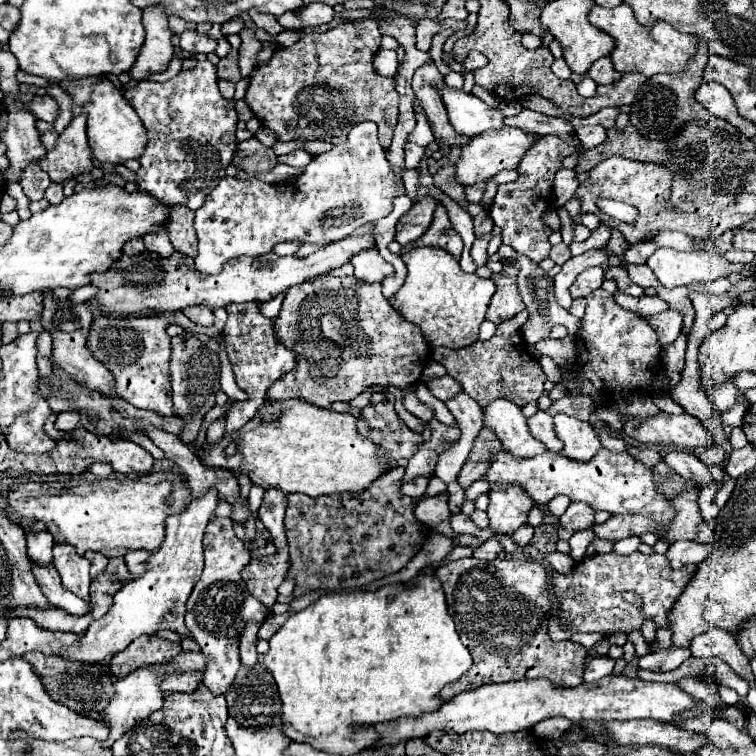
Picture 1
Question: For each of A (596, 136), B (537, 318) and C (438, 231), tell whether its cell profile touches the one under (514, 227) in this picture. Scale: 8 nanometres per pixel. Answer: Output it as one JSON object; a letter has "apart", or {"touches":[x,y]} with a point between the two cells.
{"A":{"touches":[578,139]},"B":{"touches":[529,258]},"C":"apart"}

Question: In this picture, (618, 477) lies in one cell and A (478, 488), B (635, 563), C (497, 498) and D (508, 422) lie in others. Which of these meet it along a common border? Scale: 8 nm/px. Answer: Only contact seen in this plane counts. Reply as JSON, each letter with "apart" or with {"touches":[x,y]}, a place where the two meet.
{"A":{"touches":[486,482]},"B":"apart","C":{"touches":[518,486]},"D":{"touches":[519,456]}}

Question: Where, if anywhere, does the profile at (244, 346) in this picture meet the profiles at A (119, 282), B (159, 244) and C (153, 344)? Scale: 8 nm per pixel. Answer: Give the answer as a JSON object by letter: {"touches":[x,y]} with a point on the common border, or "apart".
{"A":{"touches":[242,302]},"B":"apart","C":"apart"}

